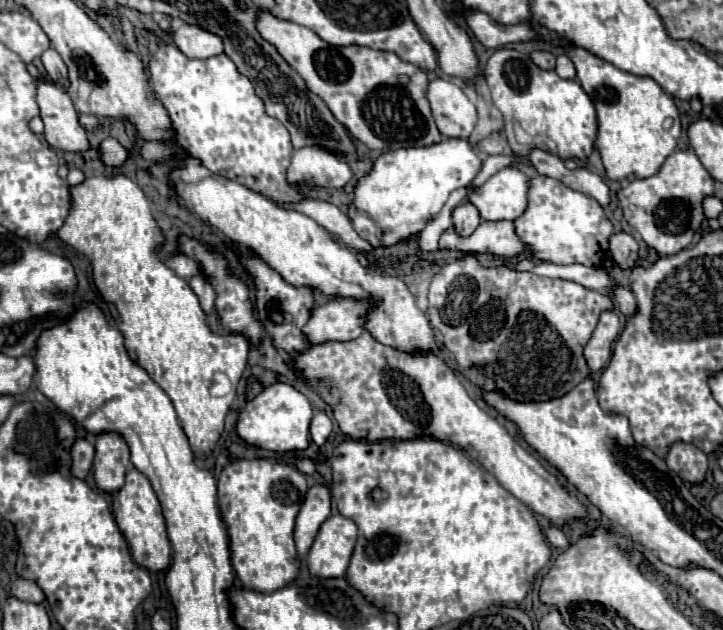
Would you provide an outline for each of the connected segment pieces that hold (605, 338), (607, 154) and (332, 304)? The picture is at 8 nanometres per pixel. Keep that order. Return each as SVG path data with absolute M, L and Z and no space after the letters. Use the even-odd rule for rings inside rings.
M603 312L599 324L585 346L585 358L593 372L599 372L607 366L613 354L613 342L621 334L621 322L615 312Z
M573 48L571 52L571 60L577 68L577 78L583 86L583 90L589 94L589 98L595 104L597 110L597 140L595 140L595 148L601 150L601 160L607 172L609 180L637 180L637 178L649 178L653 174L659 172L659 168L663 166L663 162L667 160L667 156L675 150L677 146L677 138L681 134L681 124L679 124L679 112L677 106L673 102L673 98L659 88L659 84L651 78L639 78L633 74L627 74L619 68L615 68L613 64L589 54L587 50L581 48ZM671 118L673 126L669 130L663 128L663 122Z
M329 300L311 312L309 322L303 326L303 336L311 346L355 340L363 332L363 320L369 310L371 304L361 300Z

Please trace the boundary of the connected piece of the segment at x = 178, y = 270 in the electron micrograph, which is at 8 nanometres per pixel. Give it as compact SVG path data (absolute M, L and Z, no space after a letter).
M183 254L173 256L173 258L167 258L165 264L167 264L179 278L183 278L183 280L193 278L193 276L199 274L199 266L197 266L191 258L187 258L187 256L183 256Z

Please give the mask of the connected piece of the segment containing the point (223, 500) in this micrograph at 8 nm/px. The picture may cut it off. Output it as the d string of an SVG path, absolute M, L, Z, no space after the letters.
M239 458L223 468L217 480L217 490L219 490L217 502L221 518L227 526L227 536L229 536L231 564L239 582L245 588L253 588L257 592L275 592L287 586L297 576L299 570L297 552L293 544L293 526L295 526L295 516L303 504L303 496L307 492L305 474L299 472L295 466L269 462L265 458L253 458L253 460Z

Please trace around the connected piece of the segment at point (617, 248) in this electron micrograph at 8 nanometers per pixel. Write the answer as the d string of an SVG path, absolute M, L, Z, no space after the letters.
M619 232L619 234L613 234L611 240L609 240L609 250L611 250L611 256L613 256L613 262L621 268L621 270L631 270L635 268L635 262L637 262L637 242L633 236L625 234L625 232Z

